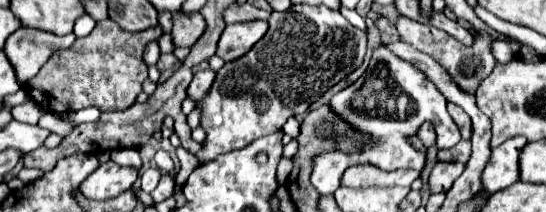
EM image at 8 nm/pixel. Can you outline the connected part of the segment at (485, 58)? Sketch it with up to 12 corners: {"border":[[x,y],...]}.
{"border":[[398,18],[402,42],[476,94],[496,60],[490,34],[470,48],[434,26]]}

